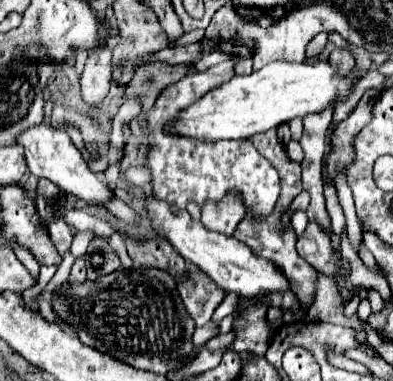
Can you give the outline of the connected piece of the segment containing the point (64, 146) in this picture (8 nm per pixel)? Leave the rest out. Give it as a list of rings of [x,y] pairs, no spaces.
[[[36,125],[36,127],[28,127],[28,131],[22,131],[20,135],[16,135],[16,143],[24,147],[24,157],[26,157],[26,165],[28,169],[36,175],[36,177],[46,177],[50,179],[54,185],[58,185],[62,191],[72,193],[76,197],[82,197],[90,203],[100,203],[100,201],[110,201],[114,195],[108,191],[108,187],[102,183],[102,179],[98,175],[94,175],[80,151],[72,145],[70,137],[62,131],[56,129],[52,125]]]

